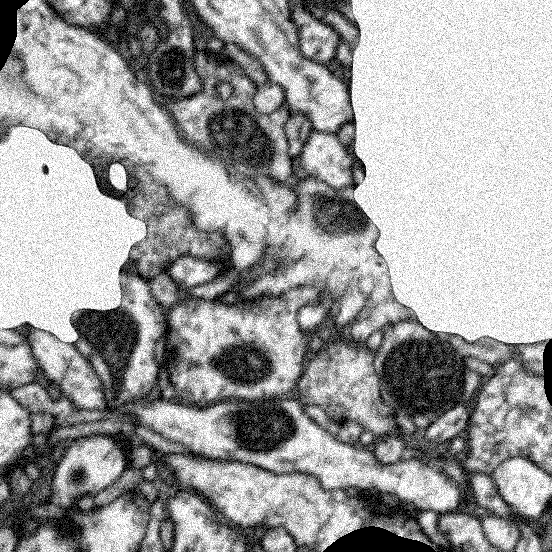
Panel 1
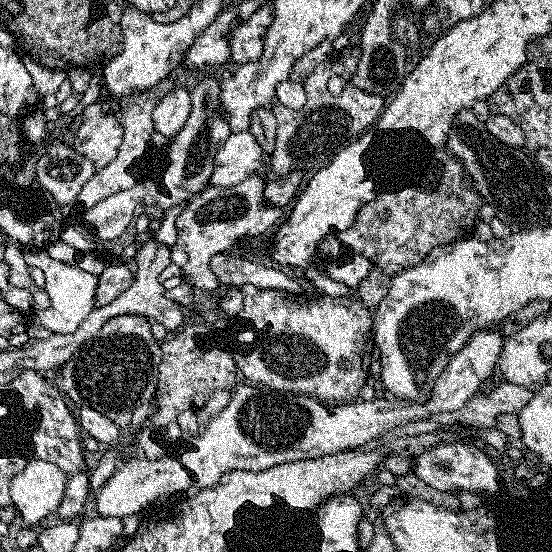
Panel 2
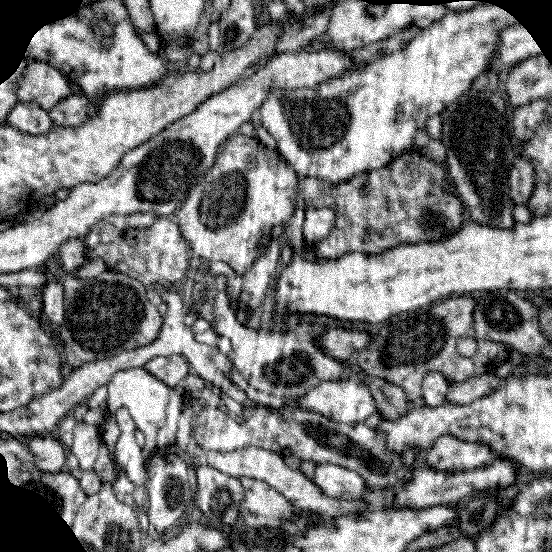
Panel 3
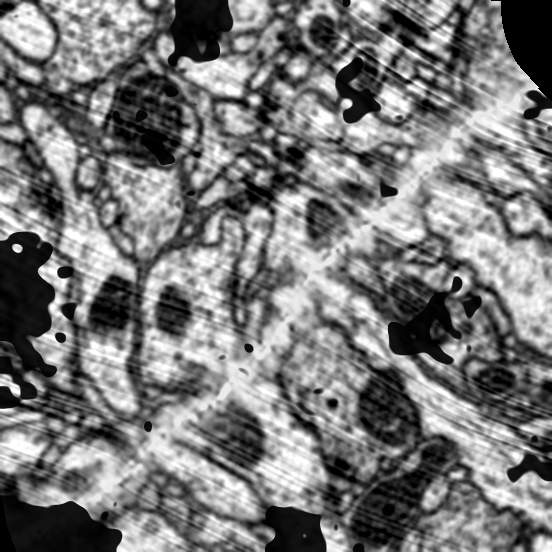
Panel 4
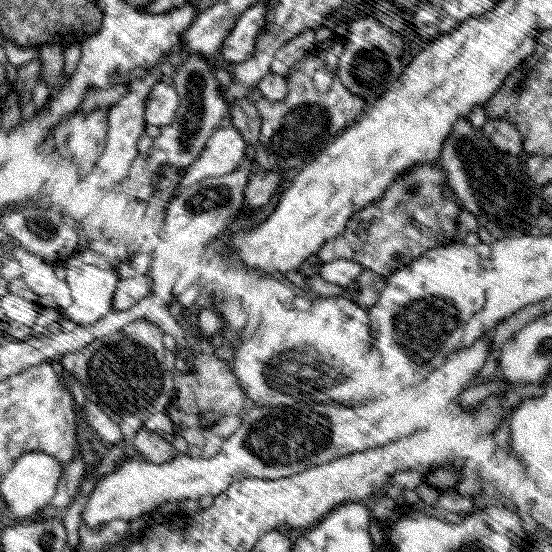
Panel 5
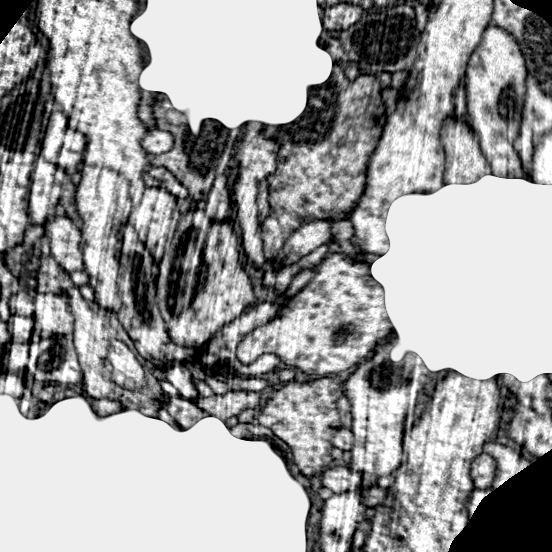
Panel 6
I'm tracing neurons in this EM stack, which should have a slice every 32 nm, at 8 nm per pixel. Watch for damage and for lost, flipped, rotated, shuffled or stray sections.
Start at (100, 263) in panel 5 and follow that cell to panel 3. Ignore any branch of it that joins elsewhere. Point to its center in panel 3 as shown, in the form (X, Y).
(167, 435)

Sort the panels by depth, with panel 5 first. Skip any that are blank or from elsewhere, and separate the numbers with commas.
5, 3, 2, 1, 4, 6

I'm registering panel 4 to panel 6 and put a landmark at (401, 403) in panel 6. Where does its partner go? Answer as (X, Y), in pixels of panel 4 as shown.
(88, 291)

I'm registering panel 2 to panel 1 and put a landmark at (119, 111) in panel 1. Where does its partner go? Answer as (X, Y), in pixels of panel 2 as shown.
(433, 97)

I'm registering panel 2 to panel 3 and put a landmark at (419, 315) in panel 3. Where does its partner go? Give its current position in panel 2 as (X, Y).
(340, 142)

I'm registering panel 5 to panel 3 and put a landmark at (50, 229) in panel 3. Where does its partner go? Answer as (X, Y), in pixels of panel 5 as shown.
(165, 485)

